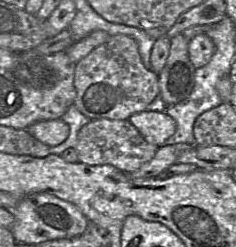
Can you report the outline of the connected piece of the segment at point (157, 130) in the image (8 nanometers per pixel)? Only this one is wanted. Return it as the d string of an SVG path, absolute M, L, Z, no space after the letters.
M142 111L132 114L128 120L134 125L144 139L158 147L173 135L175 121L164 111Z

